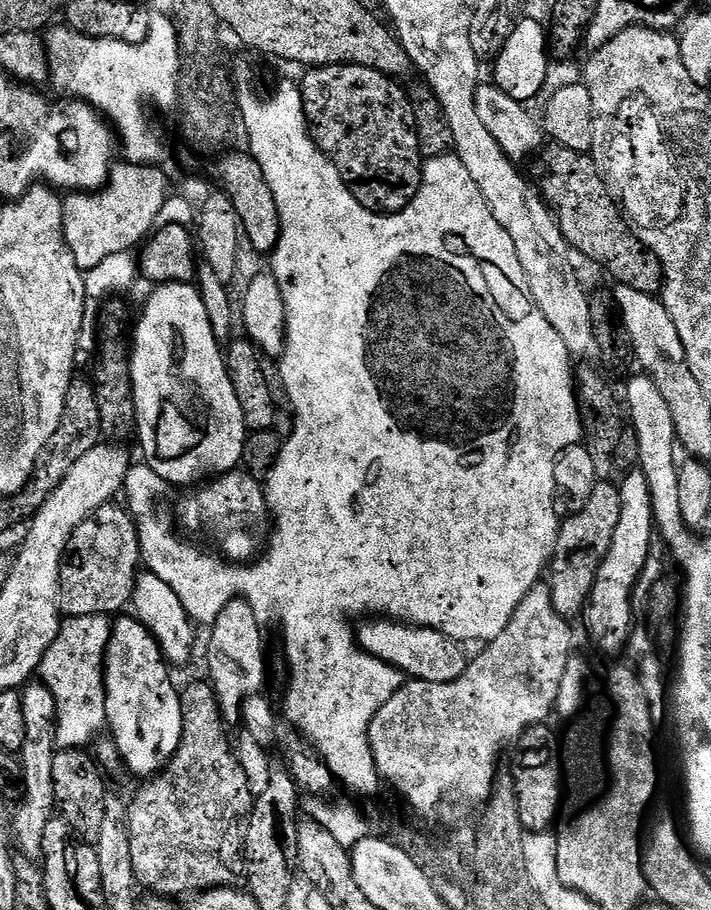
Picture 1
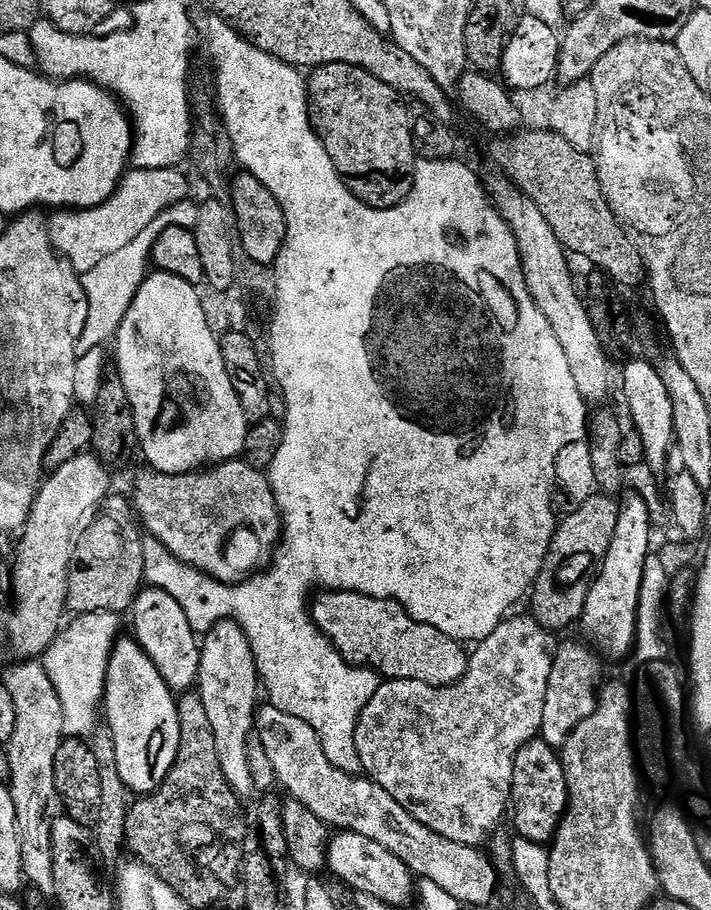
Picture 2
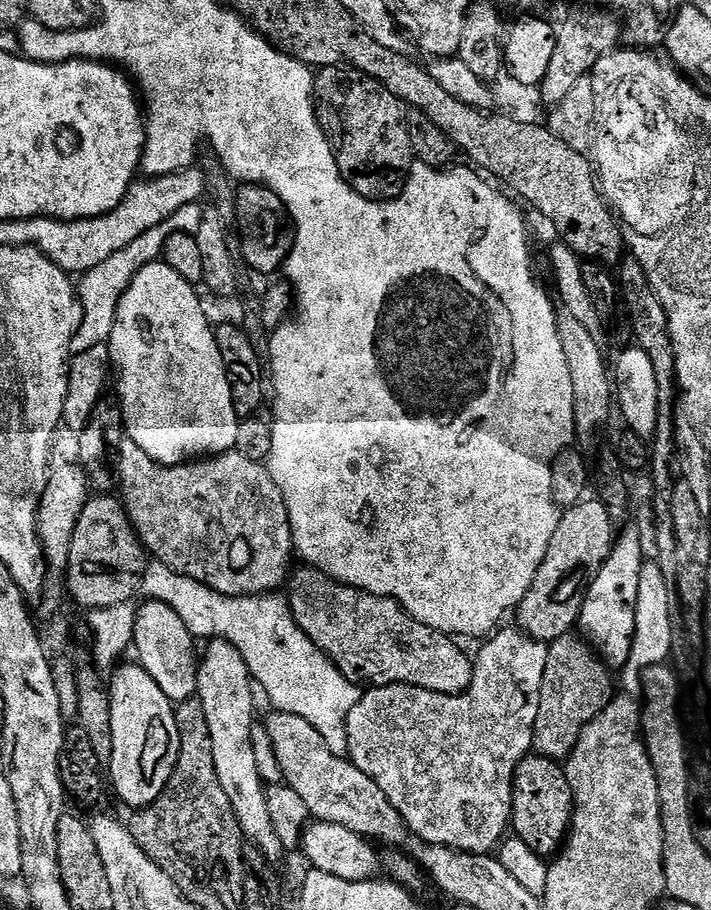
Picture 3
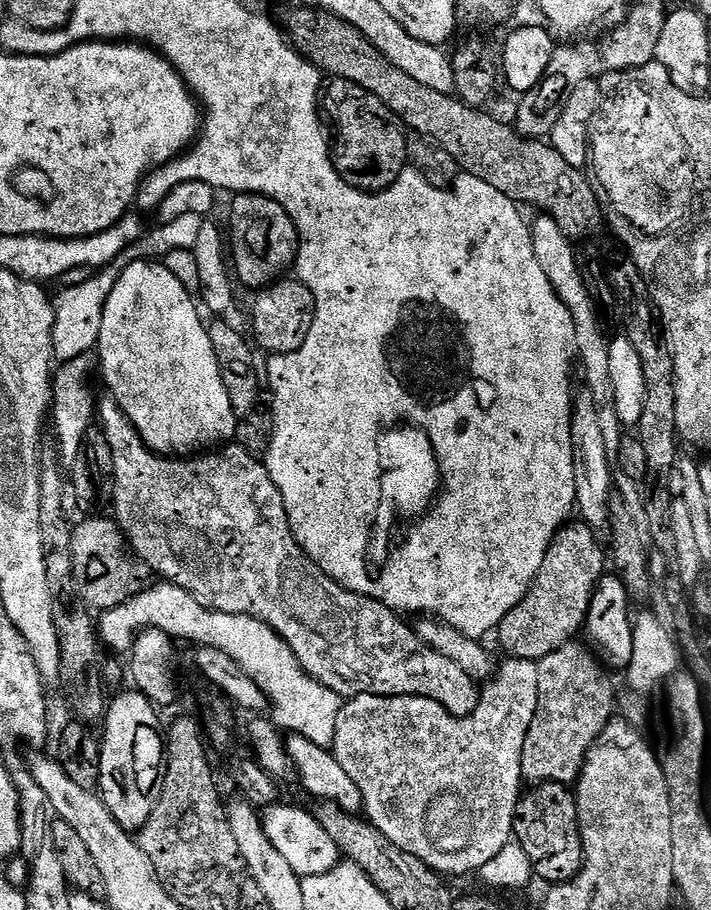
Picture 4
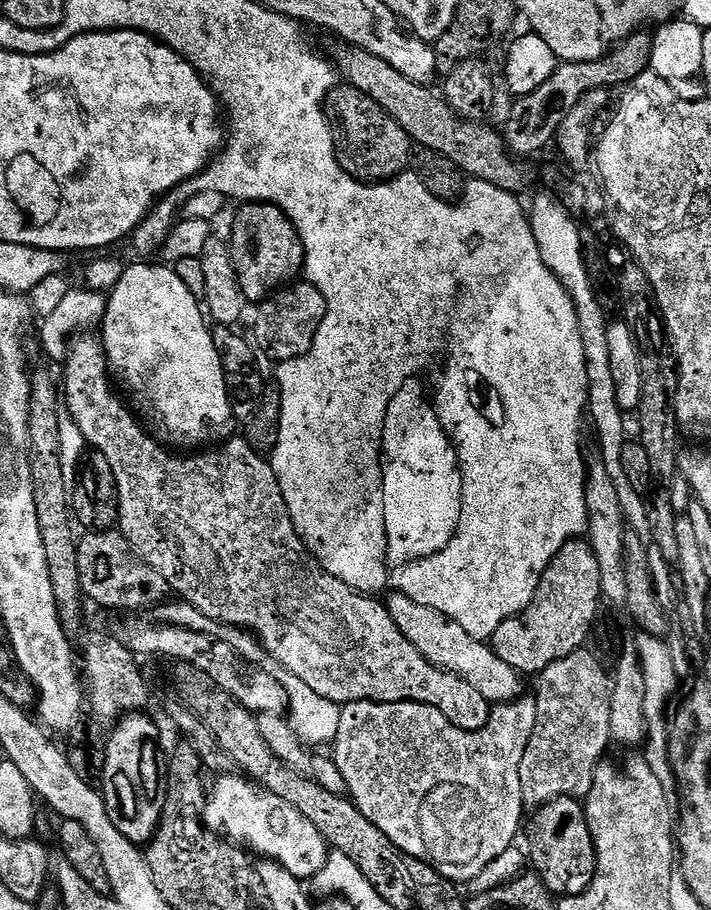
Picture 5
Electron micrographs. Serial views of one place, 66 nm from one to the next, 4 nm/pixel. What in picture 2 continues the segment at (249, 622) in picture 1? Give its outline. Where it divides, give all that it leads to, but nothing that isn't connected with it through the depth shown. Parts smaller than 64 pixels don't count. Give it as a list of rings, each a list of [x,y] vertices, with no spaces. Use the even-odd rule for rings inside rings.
[[[223,620],[205,633],[200,654],[199,692],[202,696],[201,709],[214,730],[219,764],[226,780],[230,782],[236,796],[243,803],[250,804],[250,801],[254,799],[254,802],[260,794],[250,773],[248,750],[248,743],[255,731],[260,683],[252,644],[236,620]]]

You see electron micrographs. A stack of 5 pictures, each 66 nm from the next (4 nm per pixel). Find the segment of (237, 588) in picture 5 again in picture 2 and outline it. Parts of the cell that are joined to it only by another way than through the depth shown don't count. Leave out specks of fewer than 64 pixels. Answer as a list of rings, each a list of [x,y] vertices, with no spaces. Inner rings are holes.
[[[237,458],[207,470],[188,472],[185,476],[171,476],[155,470],[143,471],[136,476],[135,515],[143,531],[151,539],[162,542],[162,546],[166,546],[174,558],[224,584],[243,584],[271,561],[282,539],[282,521],[272,484],[261,469],[250,466],[243,458]],[[331,590],[319,595],[310,604],[312,622],[349,664],[367,665],[388,680],[417,680],[435,688],[448,688],[468,673],[469,659],[463,653],[461,641],[442,634],[437,625],[413,620],[395,600],[373,600],[359,592]],[[363,620],[376,625],[360,628]]]

